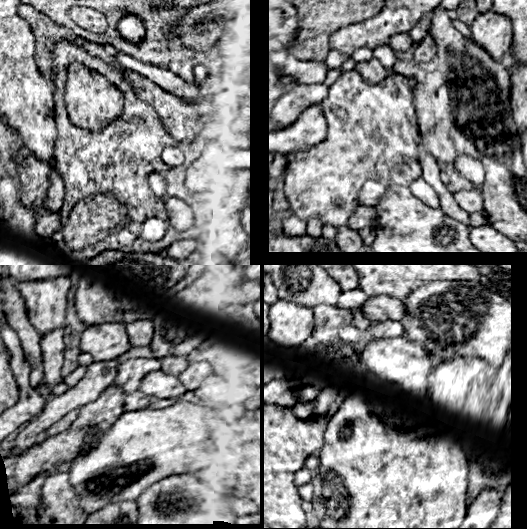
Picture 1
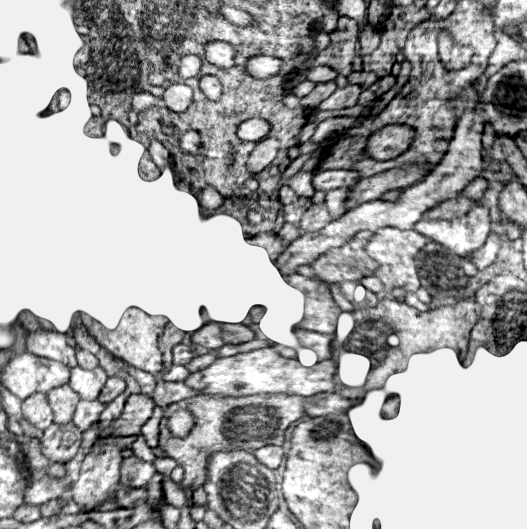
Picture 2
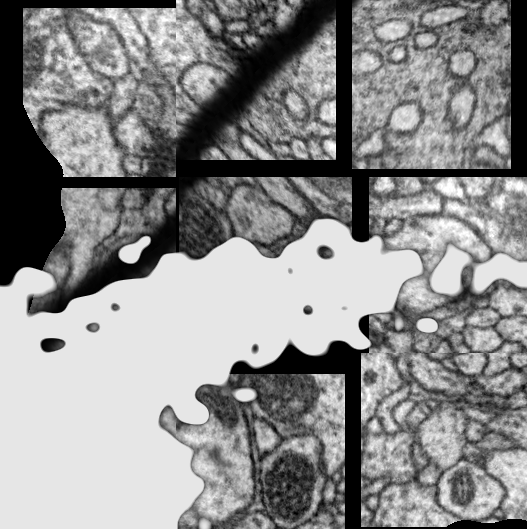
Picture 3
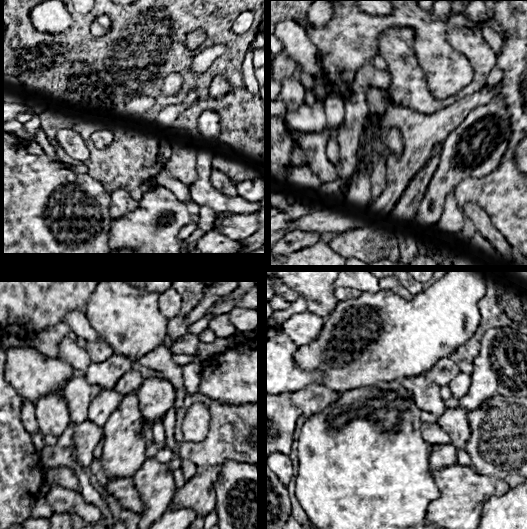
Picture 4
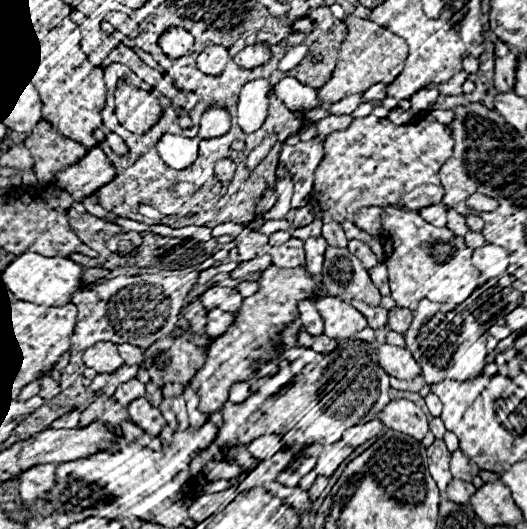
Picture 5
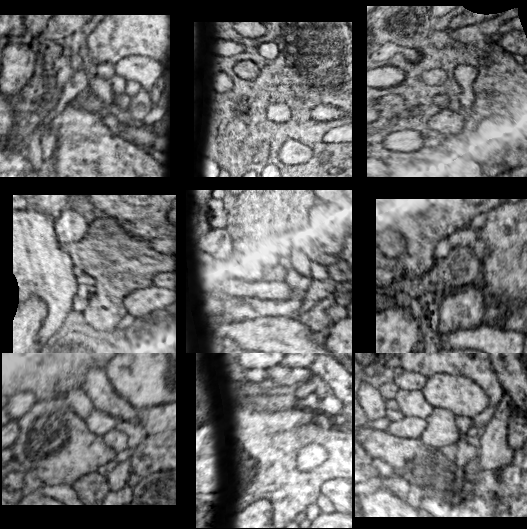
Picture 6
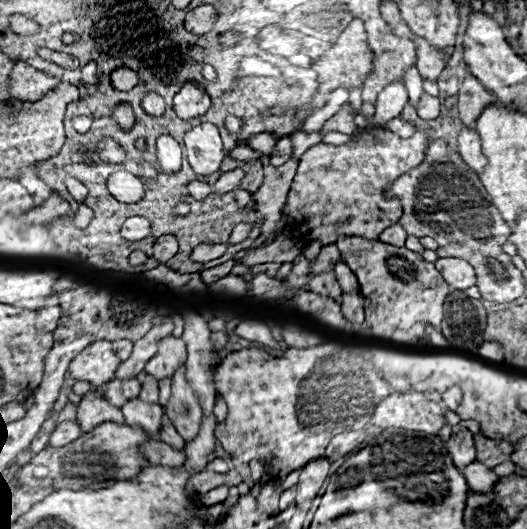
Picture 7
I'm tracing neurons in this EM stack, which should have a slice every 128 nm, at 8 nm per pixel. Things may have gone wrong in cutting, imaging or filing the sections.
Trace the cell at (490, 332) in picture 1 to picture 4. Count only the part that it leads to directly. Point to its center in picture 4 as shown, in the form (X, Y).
(372, 338)

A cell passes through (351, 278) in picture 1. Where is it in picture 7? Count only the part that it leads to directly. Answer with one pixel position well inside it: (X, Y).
(354, 304)

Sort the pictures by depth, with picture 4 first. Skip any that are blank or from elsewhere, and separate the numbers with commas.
4, 2, 3, 6, 7, 5, 1

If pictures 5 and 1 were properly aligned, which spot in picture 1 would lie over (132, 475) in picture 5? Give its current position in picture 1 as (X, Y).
(143, 441)

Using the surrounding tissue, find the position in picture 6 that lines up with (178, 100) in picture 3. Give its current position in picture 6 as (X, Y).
(154, 233)

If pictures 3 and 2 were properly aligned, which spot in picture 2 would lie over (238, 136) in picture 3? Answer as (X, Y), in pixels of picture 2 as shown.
(282, 244)

